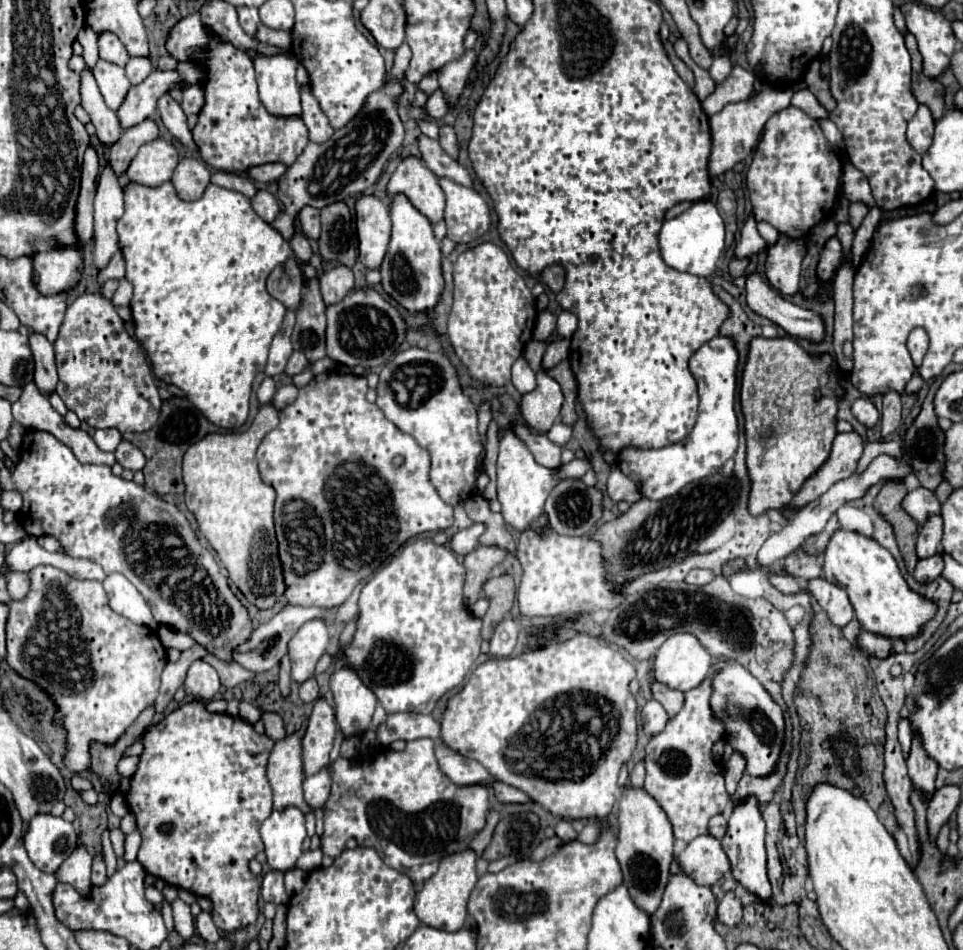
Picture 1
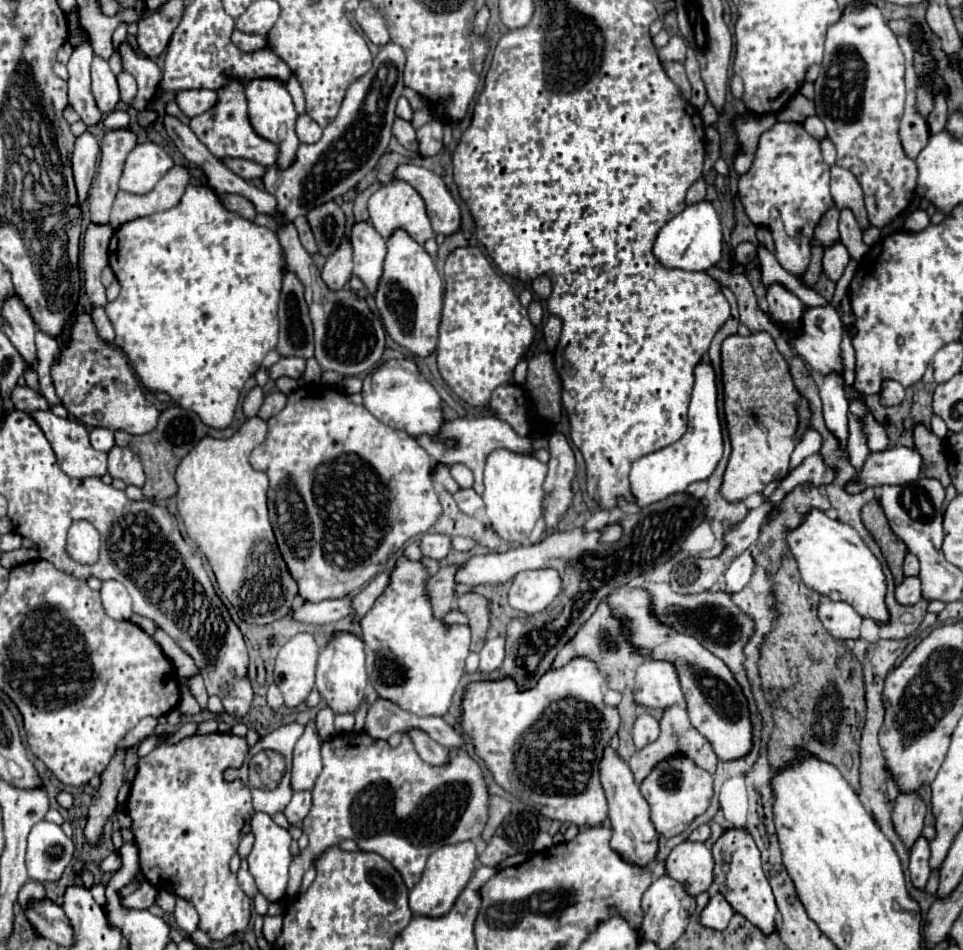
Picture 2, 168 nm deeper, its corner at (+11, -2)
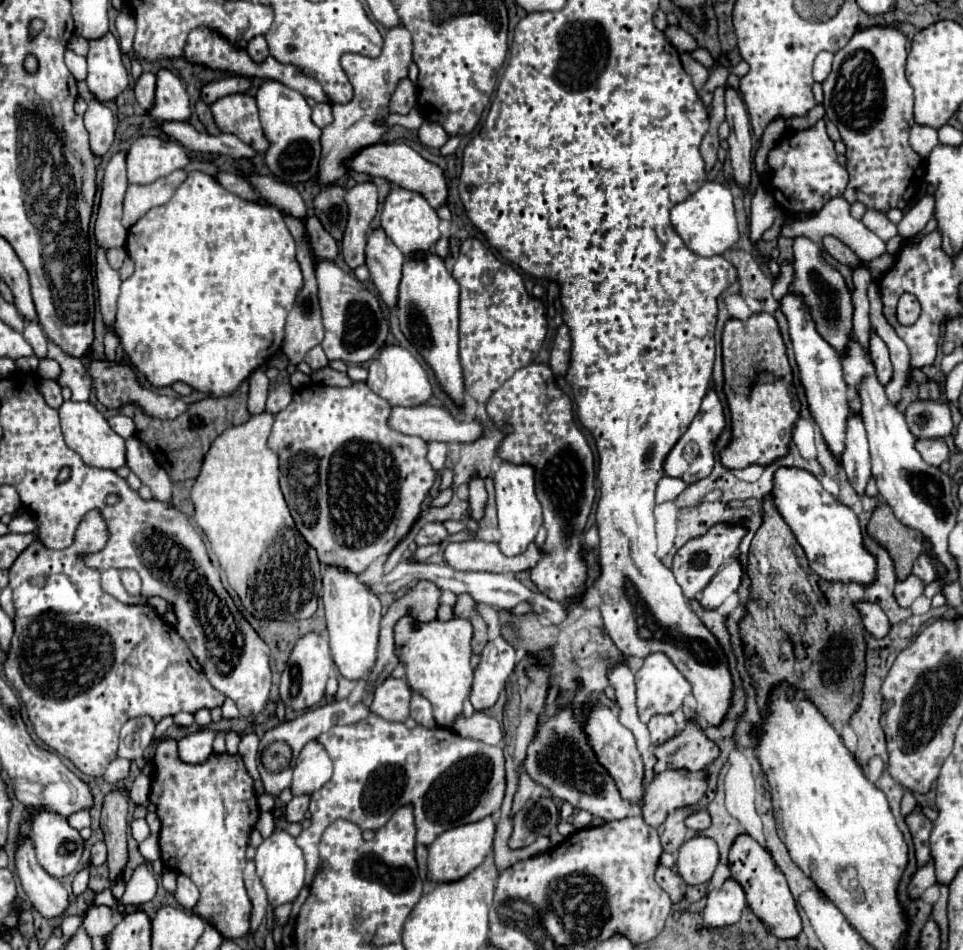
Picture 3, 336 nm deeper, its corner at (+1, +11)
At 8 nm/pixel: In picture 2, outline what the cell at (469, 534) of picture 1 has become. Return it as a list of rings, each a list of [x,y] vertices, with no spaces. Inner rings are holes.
[[[425,533],[419,541],[419,547],[421,547],[423,557],[439,561],[439,559],[447,557],[447,553],[451,549],[451,537],[437,535],[437,533]]]

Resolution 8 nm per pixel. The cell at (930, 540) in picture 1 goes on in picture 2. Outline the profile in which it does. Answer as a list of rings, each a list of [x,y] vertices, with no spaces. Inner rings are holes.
[[[907,553],[905,565],[903,565],[903,573],[905,573],[905,577],[915,577],[915,575],[919,575],[919,559],[917,559],[915,555]]]

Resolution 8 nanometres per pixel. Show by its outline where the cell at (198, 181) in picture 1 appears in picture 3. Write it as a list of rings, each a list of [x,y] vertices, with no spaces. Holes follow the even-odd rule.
[[[177,170],[177,172],[171,172],[169,176],[163,176],[161,180],[145,184],[145,186],[131,184],[125,192],[125,212],[123,212],[121,224],[125,228],[131,228],[147,210],[169,202],[171,196],[175,194],[175,190],[185,182],[185,178],[187,178],[187,172]]]

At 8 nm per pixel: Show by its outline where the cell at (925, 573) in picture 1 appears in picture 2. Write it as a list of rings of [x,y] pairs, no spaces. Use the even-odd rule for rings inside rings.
[[[905,577],[905,581],[895,589],[895,599],[899,605],[915,605],[921,599],[919,577]]]

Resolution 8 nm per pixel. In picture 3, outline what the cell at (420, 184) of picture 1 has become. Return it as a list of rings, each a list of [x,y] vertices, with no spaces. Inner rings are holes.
[[[393,188],[385,198],[383,212],[381,212],[381,228],[405,256],[411,256],[417,250],[429,250],[441,238],[439,222],[441,220],[437,212],[429,206],[429,202],[419,192]]]

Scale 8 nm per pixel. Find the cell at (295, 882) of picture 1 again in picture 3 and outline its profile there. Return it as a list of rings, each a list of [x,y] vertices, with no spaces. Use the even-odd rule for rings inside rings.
[[[369,714],[365,720],[361,720],[361,722],[357,722],[357,724],[333,726],[329,732],[321,734],[319,740],[321,740],[321,744],[325,744],[325,750],[327,750],[329,758],[333,760],[335,772],[333,772],[333,776],[331,776],[331,782],[327,782],[321,790],[317,790],[317,792],[311,794],[311,806],[309,806],[309,812],[311,812],[311,826],[309,826],[307,830],[303,830],[303,832],[297,836],[297,844],[299,844],[299,848],[303,850],[303,856],[305,856],[305,862],[307,862],[307,884],[311,884],[311,880],[313,880],[313,876],[315,876],[315,870],[317,870],[317,866],[319,866],[319,840],[321,840],[321,834],[323,834],[323,830],[325,830],[331,822],[335,822],[335,820],[339,820],[339,818],[345,818],[345,820],[357,824],[361,830],[379,830],[381,826],[385,826],[385,824],[389,822],[389,818],[395,814],[397,808],[401,808],[401,806],[413,806],[415,828],[417,828],[415,852],[417,852],[419,876],[425,880],[425,874],[427,874],[427,850],[429,850],[431,842],[433,842],[439,834],[443,834],[445,830],[451,830],[451,828],[455,828],[455,826],[459,826],[459,824],[479,822],[479,820],[483,820],[485,816],[491,816],[495,810],[499,810],[499,806],[501,806],[501,802],[503,802],[503,794],[505,794],[505,768],[503,768],[503,762],[505,762],[505,760],[503,760],[503,750],[501,750],[501,746],[489,746],[489,744],[479,742],[479,740],[461,738],[461,736],[457,736],[453,730],[447,730],[447,728],[439,728],[439,730],[435,732],[435,730],[427,730],[427,728],[417,726],[417,728],[409,730],[409,728],[405,728],[405,724],[381,720],[381,716],[377,716],[377,714]]]

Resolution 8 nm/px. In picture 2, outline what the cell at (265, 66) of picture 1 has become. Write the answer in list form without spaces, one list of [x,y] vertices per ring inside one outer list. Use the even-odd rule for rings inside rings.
[[[253,79],[245,83],[245,95],[249,103],[249,121],[255,129],[255,133],[275,145],[279,145],[279,155],[277,155],[277,167],[287,169],[295,161],[295,153],[299,147],[299,139],[295,135],[295,121],[297,121],[297,111],[293,107],[293,99],[285,85],[277,79]]]

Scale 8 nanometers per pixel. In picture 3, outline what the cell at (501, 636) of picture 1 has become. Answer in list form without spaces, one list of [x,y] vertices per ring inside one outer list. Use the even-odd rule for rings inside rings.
[[[497,636],[481,652],[481,664],[475,670],[471,704],[475,710],[483,710],[495,704],[499,692],[505,688],[509,674],[517,662],[515,648],[503,638]]]

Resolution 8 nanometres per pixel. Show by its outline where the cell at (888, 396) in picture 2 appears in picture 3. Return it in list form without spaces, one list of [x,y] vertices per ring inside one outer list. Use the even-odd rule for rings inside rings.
[[[875,282],[869,286],[867,294],[869,294],[869,302],[871,302],[871,326],[881,336],[881,340],[887,344],[889,354],[891,354],[891,364],[893,364],[893,376],[891,376],[889,384],[885,386],[885,392],[887,392],[887,398],[893,404],[897,404],[901,400],[901,390],[907,384],[909,350],[907,350],[905,342],[895,334],[895,330],[887,324],[887,320],[881,312],[881,296],[879,296],[879,288]]]

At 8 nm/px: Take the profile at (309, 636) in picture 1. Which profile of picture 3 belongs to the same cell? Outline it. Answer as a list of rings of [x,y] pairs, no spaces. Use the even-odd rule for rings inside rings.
[[[317,632],[303,634],[295,642],[293,652],[289,656],[289,662],[287,662],[285,670],[283,670],[281,686],[279,686],[281,700],[293,710],[305,710],[305,708],[315,706],[325,694],[325,684],[327,684],[327,678],[331,676],[331,672],[333,672],[333,660],[331,660],[327,640]]]

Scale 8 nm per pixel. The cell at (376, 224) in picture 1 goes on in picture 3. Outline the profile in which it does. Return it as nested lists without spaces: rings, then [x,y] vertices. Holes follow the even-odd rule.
[[[375,228],[367,238],[367,268],[383,302],[393,308],[397,304],[397,284],[401,280],[403,252],[387,238],[383,228]]]

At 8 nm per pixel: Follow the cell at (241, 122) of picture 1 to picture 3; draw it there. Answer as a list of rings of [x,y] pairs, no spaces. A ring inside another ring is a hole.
[[[231,94],[211,104],[211,114],[221,132],[235,134],[257,152],[267,152],[269,140],[263,134],[255,98],[249,94]]]

